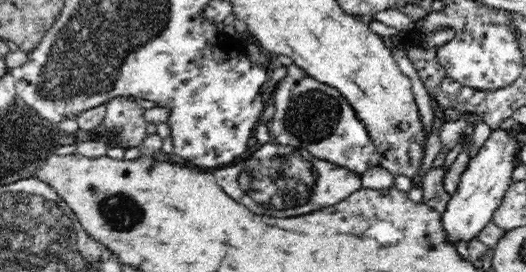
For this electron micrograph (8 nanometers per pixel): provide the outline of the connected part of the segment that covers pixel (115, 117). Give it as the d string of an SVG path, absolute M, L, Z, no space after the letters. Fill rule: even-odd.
M117 96L105 106L105 128L118 134L112 143L125 148L139 146L147 136L148 123L145 120L146 110L137 96Z

